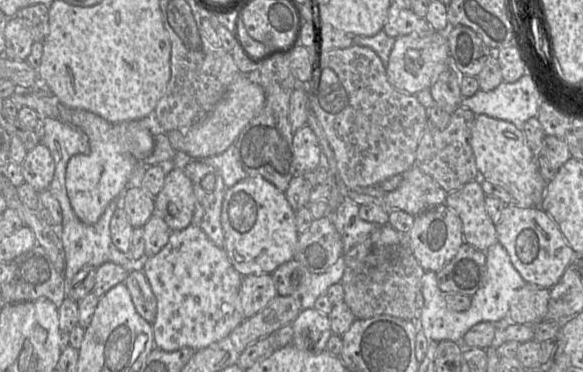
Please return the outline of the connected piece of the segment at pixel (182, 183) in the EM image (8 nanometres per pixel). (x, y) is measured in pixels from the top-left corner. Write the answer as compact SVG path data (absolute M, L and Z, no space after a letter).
M167 167L164 186L155 196L155 213L163 218L171 231L180 231L192 224L194 207L195 195L193 186L184 169Z

